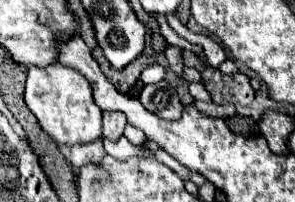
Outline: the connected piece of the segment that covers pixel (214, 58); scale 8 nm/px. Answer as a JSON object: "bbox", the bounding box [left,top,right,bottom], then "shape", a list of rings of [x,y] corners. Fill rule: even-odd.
{"bbox":[185,31,227,67],"shape":[[[187,31],[185,39],[189,39],[189,41],[193,41],[193,43],[197,43],[197,45],[203,47],[203,53],[205,53],[205,57],[207,57],[207,61],[209,61],[211,67],[219,67],[227,59],[223,47],[217,41],[213,41],[211,37],[207,37],[207,35],[197,35],[197,33]]]}

